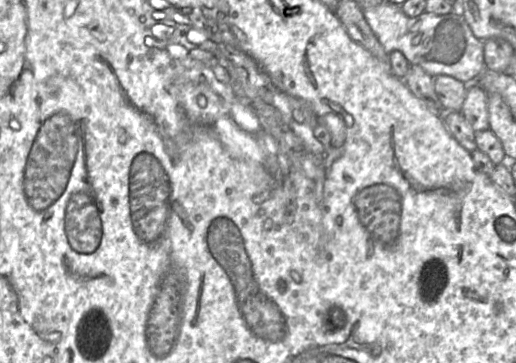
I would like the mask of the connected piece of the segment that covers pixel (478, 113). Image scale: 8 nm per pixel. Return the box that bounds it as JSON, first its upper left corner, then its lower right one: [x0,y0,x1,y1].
[460,83,489,132]

